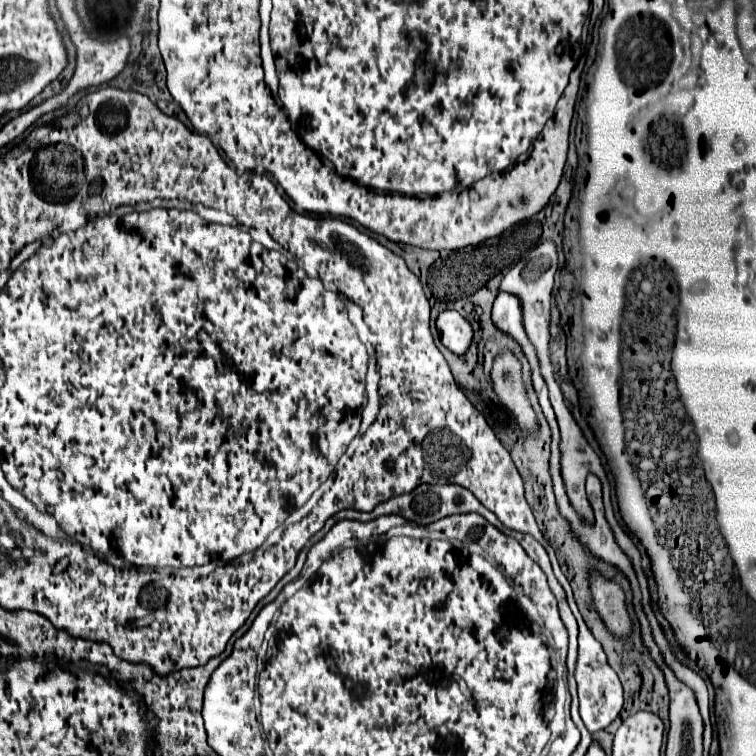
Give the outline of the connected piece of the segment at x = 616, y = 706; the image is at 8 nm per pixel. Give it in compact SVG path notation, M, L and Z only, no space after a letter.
M569 600L569 608L579 622L579 658L577 658L577 670L575 670L575 680L579 686L579 714L587 726L587 730L591 734L595 734L597 730L607 728L619 716L621 706L623 706L623 688L621 688L621 682L619 682L615 670L607 664L601 644L593 638L593 634L585 626L585 622L577 610L577 604L573 600Z

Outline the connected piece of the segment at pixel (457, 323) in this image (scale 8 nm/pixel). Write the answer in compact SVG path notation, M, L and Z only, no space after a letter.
M445 310L437 318L437 330L441 332L441 342L447 350L457 356L465 356L473 342L473 328L455 310Z

